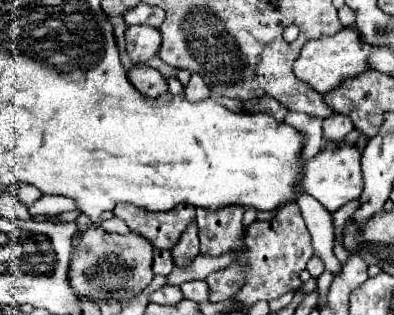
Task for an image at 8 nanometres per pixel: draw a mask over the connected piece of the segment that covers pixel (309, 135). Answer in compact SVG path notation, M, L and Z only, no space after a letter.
M288 111L284 123L288 123L294 129L306 133L306 149L304 149L306 157L312 157L312 155L318 153L318 149L322 147L322 141L324 141L322 139L322 119L308 117L304 113L292 113L292 111Z

